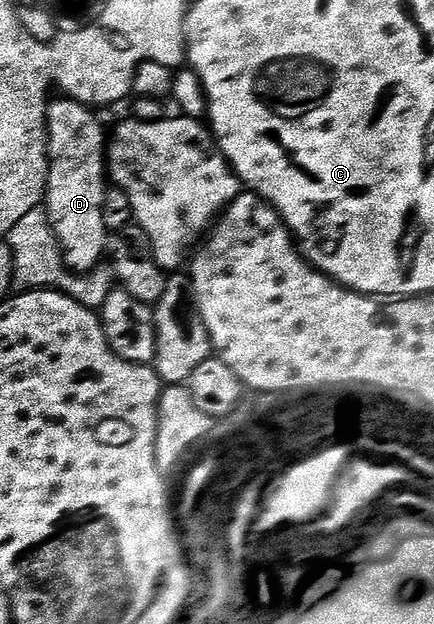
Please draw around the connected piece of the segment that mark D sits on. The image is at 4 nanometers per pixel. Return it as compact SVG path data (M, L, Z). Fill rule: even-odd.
M56 97L48 105L48 192L44 194L43 206L63 252L64 262L76 273L87 273L99 268L102 263L100 258L103 255L105 258L110 247L110 232L102 222L102 201L110 186L106 170L106 127L104 131L96 115L99 114L93 108L86 103L79 103L77 99Z

